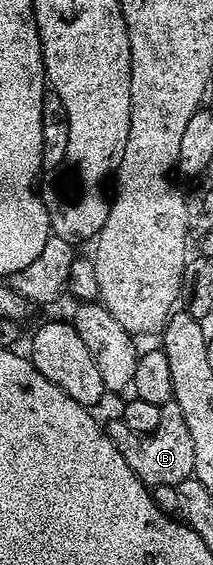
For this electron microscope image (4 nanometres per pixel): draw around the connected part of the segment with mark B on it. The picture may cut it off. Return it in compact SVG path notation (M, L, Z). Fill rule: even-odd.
M166 402L161 407L159 428L149 434L131 432L131 428L119 420L108 423L107 433L115 448L119 448L119 456L127 460L131 472L135 472L146 486L177 487L183 480L194 477L195 444L191 440L191 428L187 428L187 420L183 420L183 408L179 408L177 402Z

